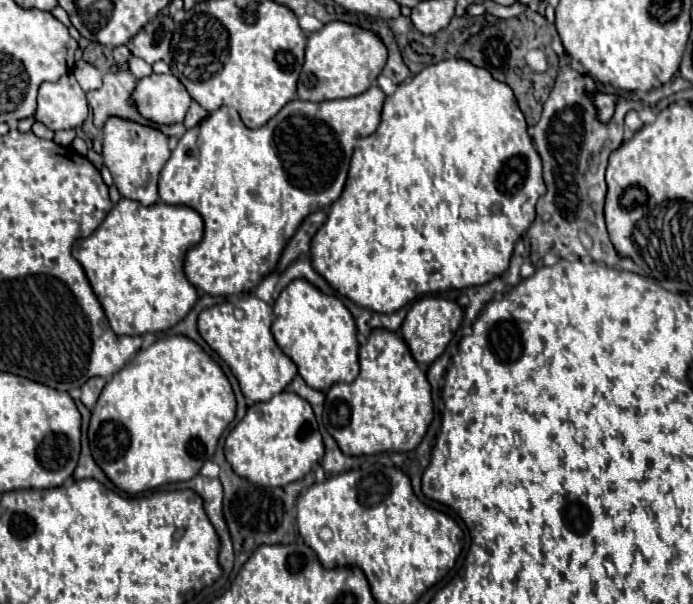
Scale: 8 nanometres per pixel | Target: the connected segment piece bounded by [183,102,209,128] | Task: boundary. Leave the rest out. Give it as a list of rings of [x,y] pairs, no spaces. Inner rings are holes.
[[[193,102],[191,104],[191,108],[189,108],[189,112],[187,112],[187,116],[185,116],[185,128],[193,128],[193,126],[197,126],[203,118],[207,118],[207,110],[205,108],[201,108],[197,102]]]

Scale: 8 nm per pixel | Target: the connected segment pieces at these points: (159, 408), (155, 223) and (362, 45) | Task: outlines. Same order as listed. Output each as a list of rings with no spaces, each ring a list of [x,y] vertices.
[[[165,336],[165,338],[159,338],[153,346],[145,348],[145,350],[139,350],[123,370],[119,370],[109,382],[107,386],[103,388],[93,412],[91,412],[91,426],[89,426],[89,444],[91,444],[91,452],[93,452],[93,458],[95,462],[99,464],[99,468],[109,476],[109,480],[123,492],[127,494],[141,494],[141,492],[147,492],[147,490],[153,490],[161,484],[169,484],[169,482],[181,482],[181,480],[191,480],[199,470],[201,466],[211,460],[211,456],[215,454],[215,448],[217,448],[217,442],[223,434],[223,430],[233,422],[235,418],[235,394],[231,390],[231,382],[229,378],[225,376],[225,372],[221,370],[221,366],[197,344],[193,342],[191,338],[187,336]]]
[[[121,198],[115,208],[107,214],[103,224],[83,240],[75,242],[73,256],[83,266],[87,280],[97,294],[107,320],[115,334],[141,336],[147,332],[161,332],[175,326],[187,316],[187,312],[197,302],[197,288],[191,286],[183,272],[185,252],[197,246],[203,238],[203,218],[189,206],[171,206],[157,202],[153,206],[143,206],[135,200]]]
[[[341,20],[329,22],[307,38],[305,64],[299,76],[297,94],[301,100],[311,102],[359,96],[377,80],[385,62],[387,48],[373,30],[365,30]]]

